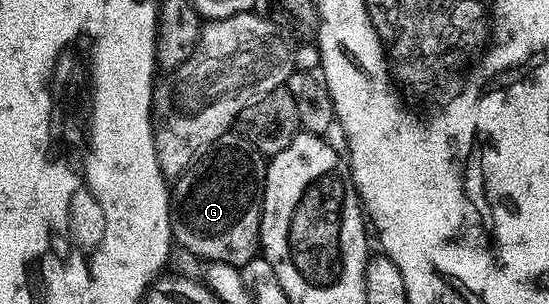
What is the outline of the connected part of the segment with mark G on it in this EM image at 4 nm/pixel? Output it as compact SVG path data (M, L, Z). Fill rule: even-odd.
M229 132L209 146L179 178L170 190L172 237L175 245L189 249L205 263L221 262L244 266L260 250L260 213L264 211L265 155L256 150L239 133Z

